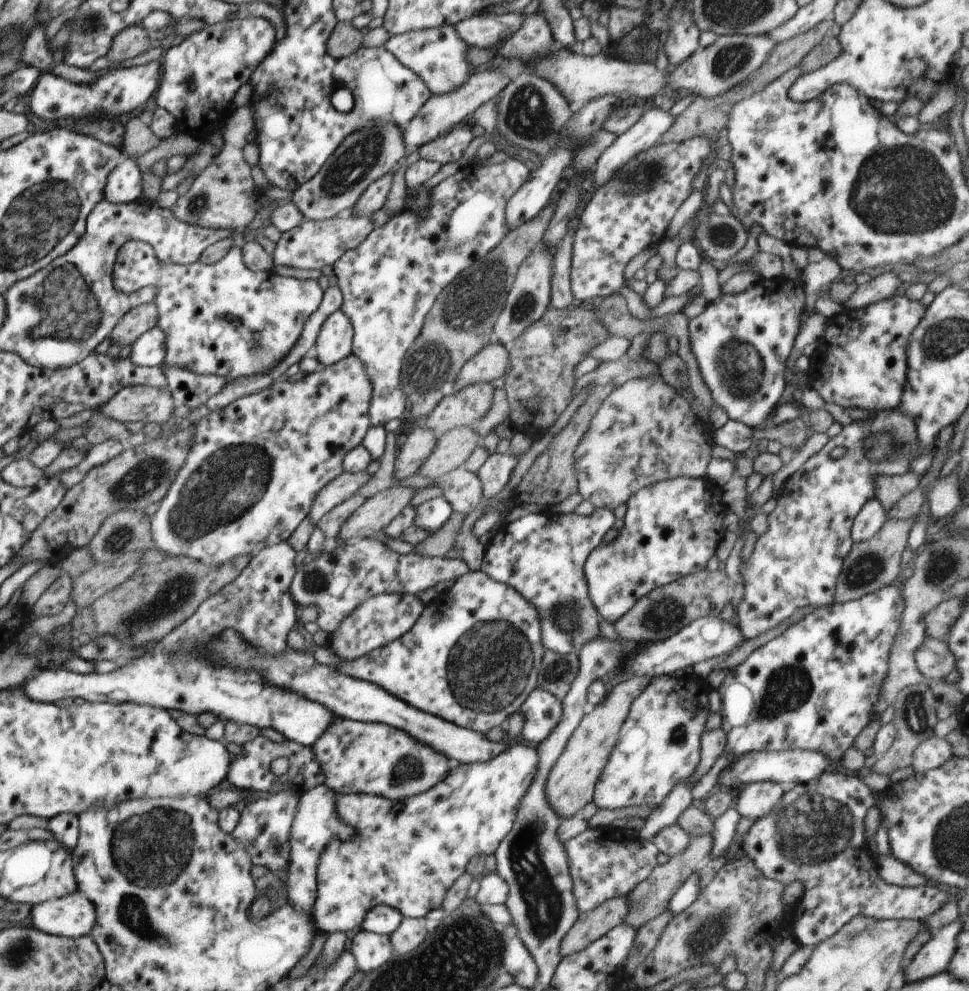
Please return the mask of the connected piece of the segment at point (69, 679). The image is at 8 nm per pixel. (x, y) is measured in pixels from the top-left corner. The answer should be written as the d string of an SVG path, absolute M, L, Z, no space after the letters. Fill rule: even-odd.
M287 542L277 544L276 546L268 546L260 550L255 557L252 557L251 564L247 566L246 569L240 573L240 576L236 578L234 582L230 582L227 586L224 586L224 589L220 589L218 593L214 594L212 597L207 598L206 601L196 610L195 614L192 614L192 617L188 617L186 621L183 622L182 625L176 627L172 630L171 633L168 633L162 641L156 642L155 645L148 645L148 652L142 656L142 658L134 658L134 660L128 660L127 662L122 662L121 667L118 670L106 673L106 674L82 674L77 672L72 672L64 669L62 666L58 664L48 664L41 667L36 674L34 674L27 683L24 684L24 694L30 698L30 700L36 700L36 702L48 702L54 703L58 702L58 700L62 700L62 698L84 698L85 701L88 702L102 702L102 703L116 703L122 704L125 702L135 702L136 704L144 704L144 706L156 706L156 708L161 708L164 710L179 710L183 713L187 712L188 714L192 714L194 716L200 716L200 714L214 714L216 718L219 718L220 721L230 721L237 722L238 724L247 724L252 726L257 726L262 729L272 728L277 732L280 732L283 736L285 736L286 740L291 740L292 742L297 742L301 745L312 746L328 728L330 728L330 724L334 722L335 714L328 710L325 706L322 706L318 702L312 702L312 700L308 700L308 698L304 698L304 696L298 696L296 692L286 692L286 690L282 690L282 688L274 688L274 686L270 686L266 680L264 680L264 676L262 674L242 674L242 672L236 672L236 670L232 670L232 668L228 668L228 666L210 666L202 656L206 654L206 652L202 652L202 654L198 654L194 648L204 648L214 636L220 636L224 627L230 628L232 630L237 630L238 634L248 642L248 644L252 644L256 650L260 650L260 654L268 654L268 656L280 656L284 650L287 649L287 638L288 634L292 628L294 628L294 624L296 624L296 608L297 604L294 604L294 600L292 600L292 596L290 596L289 588L290 584L294 578L296 567L294 566L294 558L296 558L296 551L290 544Z

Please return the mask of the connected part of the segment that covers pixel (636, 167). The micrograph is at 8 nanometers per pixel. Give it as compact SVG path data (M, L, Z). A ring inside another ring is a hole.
M704 136L690 138L684 142L678 140L654 145L633 158L624 169L618 170L619 174L614 174L610 182L606 182L604 186L595 190L582 212L578 230L573 238L570 286L576 304L592 304L613 295L622 284L625 284L626 264L642 250L657 247L662 242L668 224L686 198L690 196L692 180L711 150L710 140Z

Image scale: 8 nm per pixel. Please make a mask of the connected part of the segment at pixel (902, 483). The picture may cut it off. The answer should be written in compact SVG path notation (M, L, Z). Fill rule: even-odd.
M908 471L902 475L890 476L890 474L886 474L886 476L880 476L880 478L876 478L874 496L882 503L886 513L888 513L896 506L896 502L900 498L912 492L920 484L920 481L927 473L914 474L914 472Z

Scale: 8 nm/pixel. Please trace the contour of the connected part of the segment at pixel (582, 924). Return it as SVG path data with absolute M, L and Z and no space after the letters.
M618 896L602 902L594 910L581 912L574 926L560 942L560 957L584 950L588 944L610 932L616 925L622 924L628 910L628 896Z

